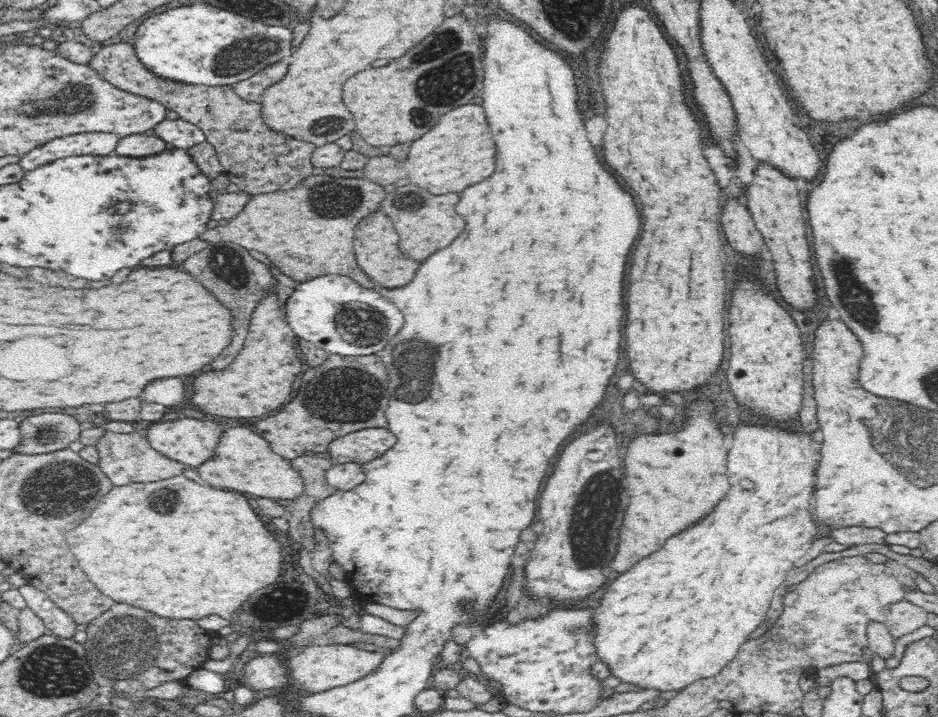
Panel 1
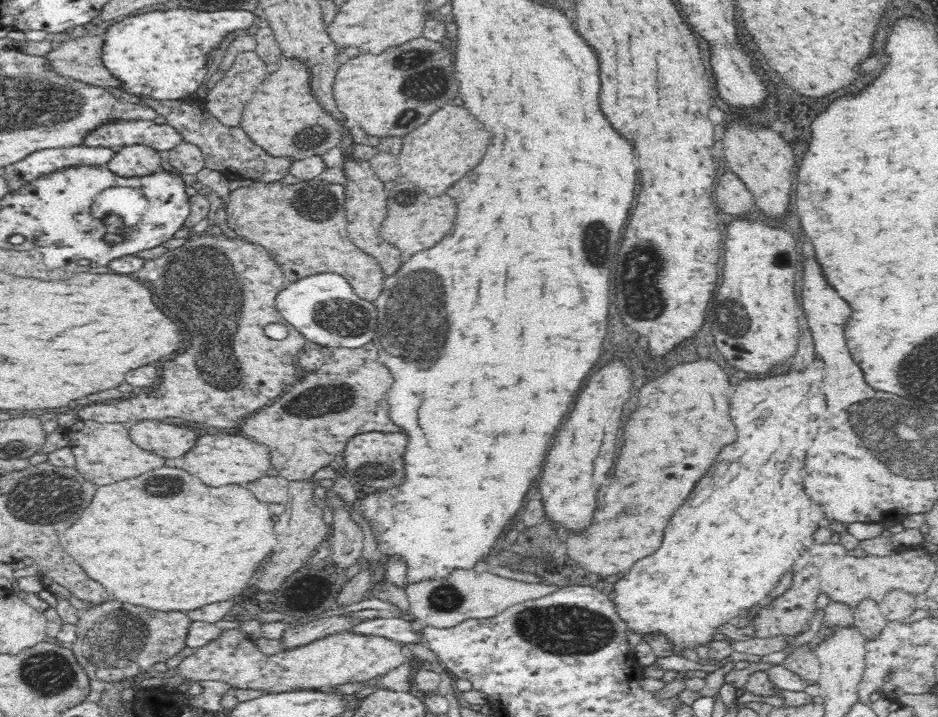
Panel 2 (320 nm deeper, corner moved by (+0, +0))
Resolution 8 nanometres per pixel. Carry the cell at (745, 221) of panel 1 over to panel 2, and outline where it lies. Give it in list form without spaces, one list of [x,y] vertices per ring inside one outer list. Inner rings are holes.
[[[724,172],[720,180],[714,186],[714,196],[716,204],[734,216],[746,216],[750,210],[754,210],[755,200],[750,189],[740,180],[734,172]]]

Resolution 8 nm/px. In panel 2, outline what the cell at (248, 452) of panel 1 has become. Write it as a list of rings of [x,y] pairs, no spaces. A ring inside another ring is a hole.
[[[200,433],[194,446],[184,454],[183,461],[183,469],[186,472],[212,487],[254,482],[260,476],[266,475],[271,468],[270,451],[266,445],[253,441],[248,436],[234,436],[231,433]]]

